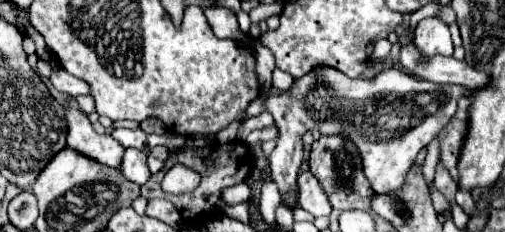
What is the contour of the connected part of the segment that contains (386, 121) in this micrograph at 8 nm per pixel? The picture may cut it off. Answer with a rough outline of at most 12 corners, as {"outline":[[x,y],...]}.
{"outline":[[324,65],[254,99],[280,131],[270,155],[286,205],[302,135],[344,135],[376,193],[402,187],[464,95],[396,69],[350,79]]}

